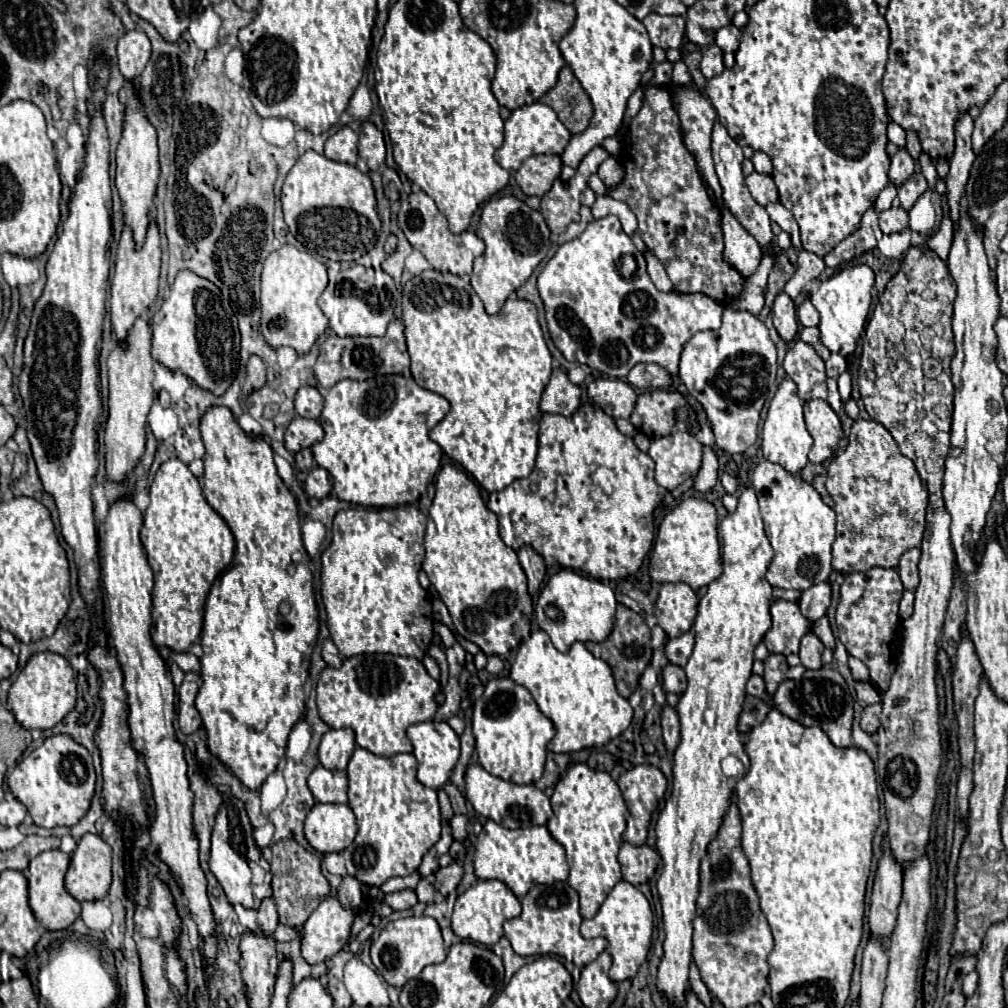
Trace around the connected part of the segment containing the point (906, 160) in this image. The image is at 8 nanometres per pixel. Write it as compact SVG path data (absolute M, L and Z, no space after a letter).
M899 148L897 154L891 158L891 168L889 168L891 182L901 186L901 180L905 180L905 176L911 176L913 172L915 172L915 160L907 152L907 148Z

